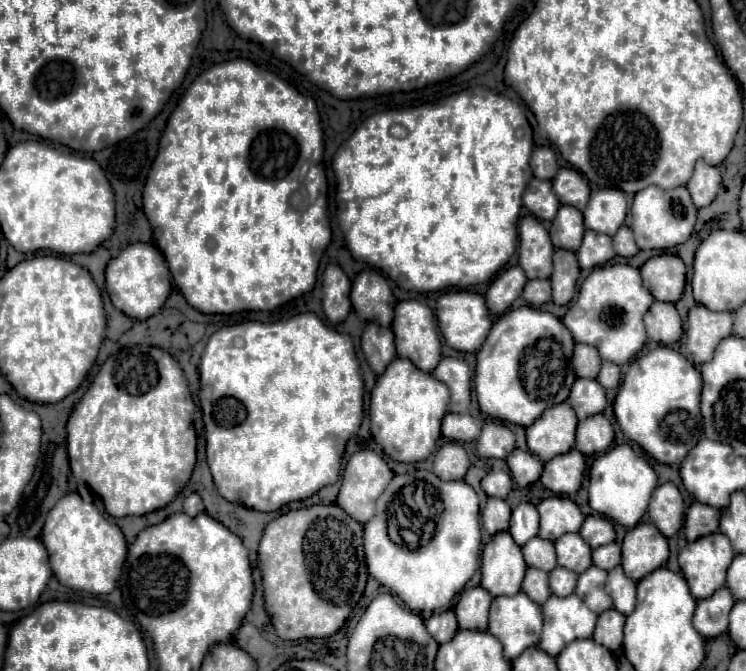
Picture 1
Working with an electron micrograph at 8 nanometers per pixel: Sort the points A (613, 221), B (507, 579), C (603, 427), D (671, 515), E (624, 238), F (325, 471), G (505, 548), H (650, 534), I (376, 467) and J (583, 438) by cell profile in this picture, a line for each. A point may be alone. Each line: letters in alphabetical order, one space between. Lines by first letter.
A
B G
C J
D
E
F
H
I

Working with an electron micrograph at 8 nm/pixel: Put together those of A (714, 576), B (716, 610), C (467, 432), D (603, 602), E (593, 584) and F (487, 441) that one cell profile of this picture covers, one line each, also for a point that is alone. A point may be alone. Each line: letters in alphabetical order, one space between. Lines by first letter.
A
B
C
D E
F

